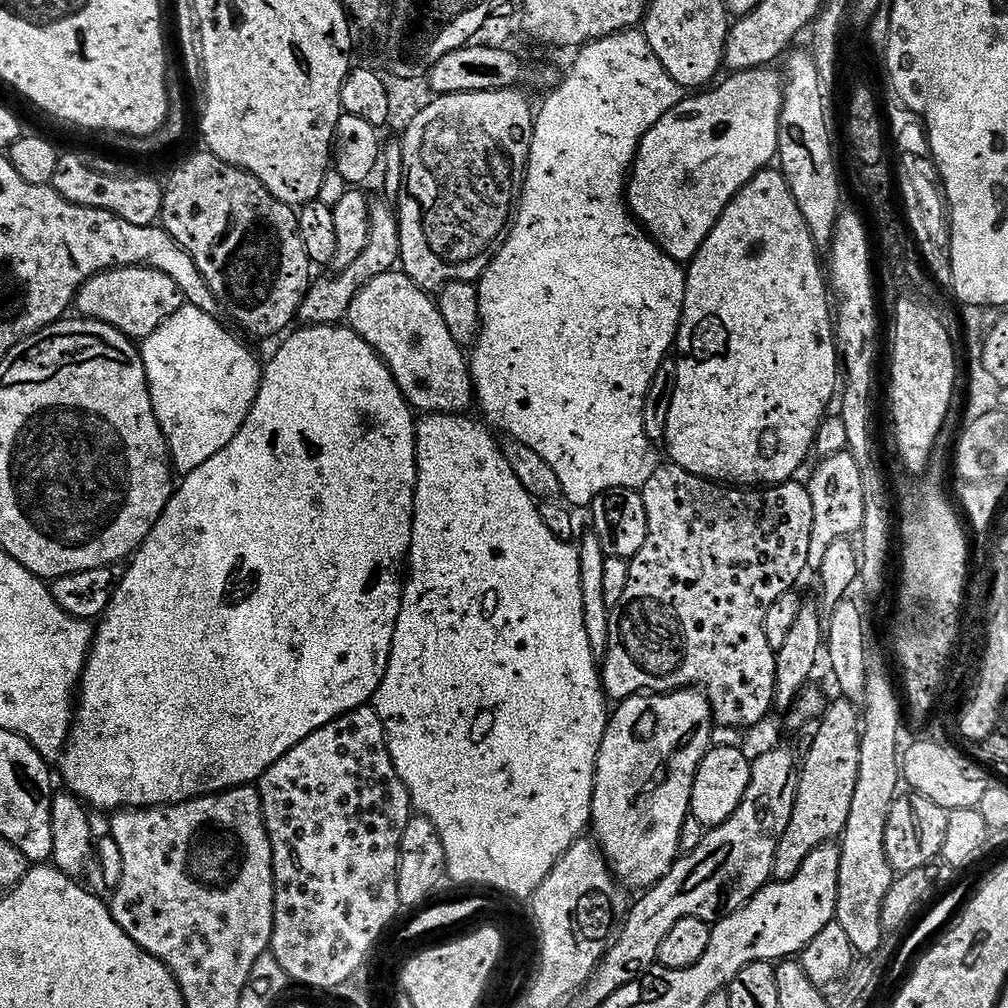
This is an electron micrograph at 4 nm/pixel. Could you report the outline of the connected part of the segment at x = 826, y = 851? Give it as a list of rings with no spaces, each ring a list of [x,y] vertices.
[[[835,843],[819,844],[788,881],[770,882],[740,911],[715,921],[706,953],[698,963],[677,975],[680,977],[657,996],[657,1002],[705,1005],[710,996],[721,991],[725,981],[732,981],[738,970],[752,960],[779,962],[795,952],[803,953],[815,936],[834,920],[839,898],[839,860],[840,849]]]

